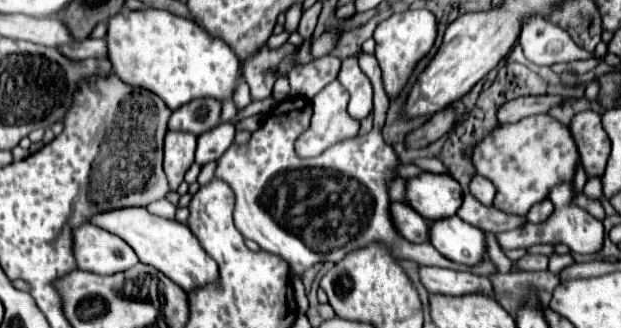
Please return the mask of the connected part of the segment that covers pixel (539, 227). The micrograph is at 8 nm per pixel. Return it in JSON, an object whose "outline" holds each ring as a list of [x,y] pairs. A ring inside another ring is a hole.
{"outline":[[[564,182],[560,186],[556,186],[550,192],[550,200],[554,202],[554,214],[544,222],[544,224],[532,224],[527,222],[524,226],[510,232],[500,232],[496,234],[498,244],[508,250],[508,248],[530,248],[534,244],[566,244],[568,248],[572,248],[572,252],[576,254],[594,254],[600,252],[604,246],[604,226],[600,220],[592,218],[586,210],[572,206],[572,182]]]}

